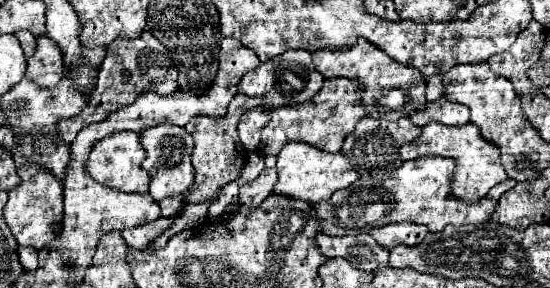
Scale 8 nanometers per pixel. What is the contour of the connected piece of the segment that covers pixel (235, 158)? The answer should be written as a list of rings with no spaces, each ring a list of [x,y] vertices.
[[[237,94],[233,98],[233,102],[227,108],[227,114],[221,118],[215,116],[195,116],[185,130],[193,136],[195,140],[195,148],[191,154],[191,162],[195,168],[195,182],[191,186],[191,196],[189,202],[203,202],[207,198],[211,198],[215,194],[217,188],[225,186],[231,180],[237,180],[245,162],[245,152],[242,143],[239,141],[237,125],[239,124],[239,116],[251,108],[257,108],[261,104],[259,98],[249,98],[243,94]]]

